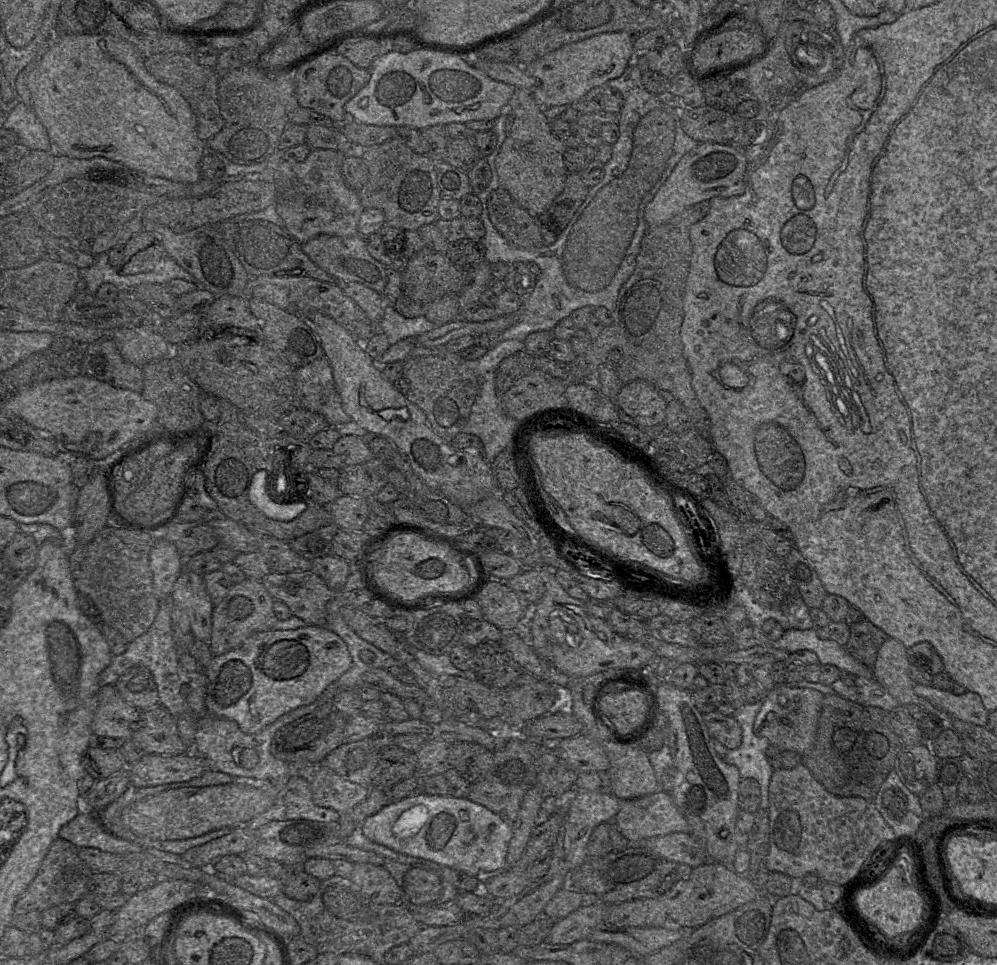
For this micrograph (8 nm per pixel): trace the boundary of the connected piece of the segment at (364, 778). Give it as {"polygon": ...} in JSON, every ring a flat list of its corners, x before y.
{"polygon":[[370,739,344,742,321,763,347,781,372,787,372,774,378,763,379,752]]}

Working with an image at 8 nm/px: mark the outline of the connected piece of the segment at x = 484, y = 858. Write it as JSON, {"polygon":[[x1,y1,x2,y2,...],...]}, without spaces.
{"polygon":[[425,793,389,802,360,828,369,840,396,852,479,878,490,878,506,869,512,838,512,825,486,807,468,798]]}

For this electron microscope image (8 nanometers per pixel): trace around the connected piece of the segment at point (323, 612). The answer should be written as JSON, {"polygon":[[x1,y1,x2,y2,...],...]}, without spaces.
{"polygon":[[293,571,293,572,287,572,287,573,275,573,275,572,270,572,266,577,262,579,262,583,268,593,271,595,271,597,274,600,279,600,283,602,291,611,292,615,302,619,307,625,314,625,314,626,325,626,326,621,327,621,327,604,328,602,334,598,334,596,337,593,341,593,342,591,333,591,331,588,328,587,328,585,325,583,323,579,321,579,317,574,315,574,312,571]]}

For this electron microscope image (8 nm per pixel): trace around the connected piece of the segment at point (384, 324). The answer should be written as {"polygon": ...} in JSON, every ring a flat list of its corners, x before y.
{"polygon":[[385,302,384,314,378,331,382,331,387,336,390,345,393,345,403,339,428,332,434,327,424,315,406,318,399,314,392,304]]}

